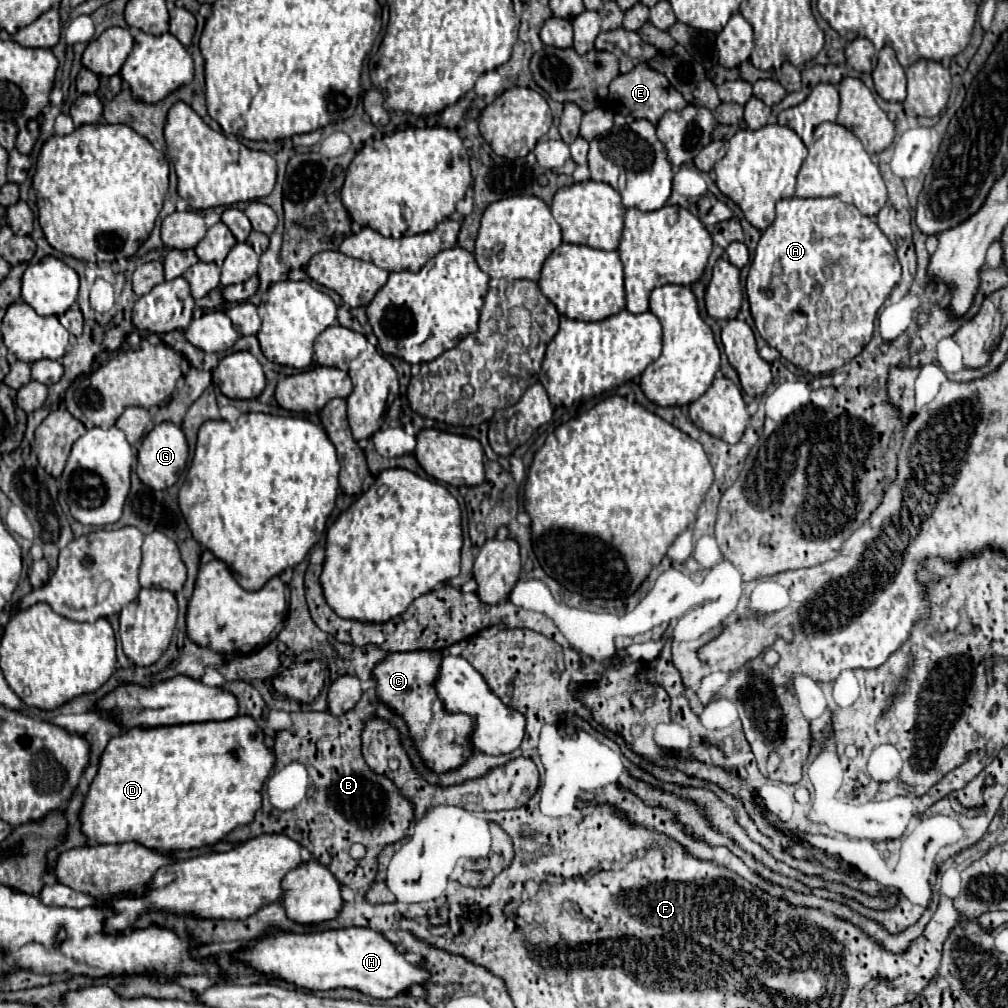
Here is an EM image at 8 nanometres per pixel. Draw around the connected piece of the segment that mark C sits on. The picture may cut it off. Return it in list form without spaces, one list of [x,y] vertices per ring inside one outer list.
[[[412,650],[412,652],[390,652],[372,670],[372,680],[376,684],[376,694],[392,712],[404,718],[414,748],[428,770],[442,774],[452,772],[456,766],[464,764],[464,758],[474,752],[470,742],[472,730],[476,728],[476,718],[470,714],[452,714],[446,710],[436,694],[436,678],[440,678],[440,658],[442,650]]]

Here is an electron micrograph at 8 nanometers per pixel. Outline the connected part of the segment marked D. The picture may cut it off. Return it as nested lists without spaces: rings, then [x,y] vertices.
[[[236,716],[222,722],[202,722],[202,724],[178,724],[178,726],[160,726],[160,728],[130,728],[126,734],[116,736],[108,742],[102,760],[100,770],[90,786],[90,792],[86,796],[84,808],[82,808],[82,830],[88,836],[90,844],[120,844],[120,842],[138,842],[146,848],[172,852],[172,850],[192,850],[200,846],[214,846],[220,842],[228,832],[232,832],[240,824],[250,824],[254,820],[254,814],[262,806],[262,786],[268,778],[270,770],[274,768],[274,754],[264,744],[264,732],[258,728],[256,720],[250,716]]]

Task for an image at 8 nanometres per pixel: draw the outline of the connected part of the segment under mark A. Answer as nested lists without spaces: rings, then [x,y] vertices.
[[[792,196],[792,198],[780,200],[776,204],[776,220],[768,226],[766,232],[762,232],[762,238],[756,246],[754,260],[750,264],[745,288],[747,298],[750,300],[750,310],[752,310],[752,316],[754,316],[754,324],[760,332],[760,336],[768,342],[768,346],[776,348],[788,362],[802,368],[804,372],[828,374],[828,372],[844,366],[852,358],[856,358],[864,350],[864,346],[870,342],[870,338],[874,334],[876,314],[878,314],[880,306],[884,304],[884,300],[890,296],[892,288],[898,284],[900,276],[902,276],[902,268],[900,268],[900,262],[896,258],[894,246],[890,244],[886,234],[878,228],[878,224],[872,218],[860,214],[856,210],[856,206],[848,206],[848,204],[840,202],[840,198],[796,198],[796,196]]]

